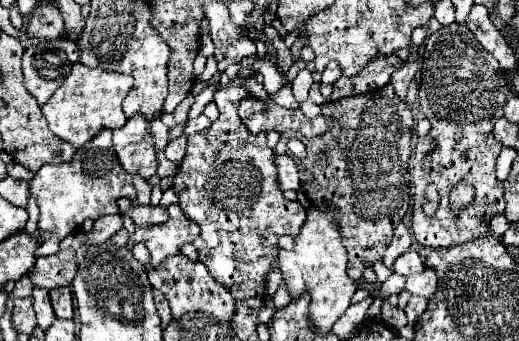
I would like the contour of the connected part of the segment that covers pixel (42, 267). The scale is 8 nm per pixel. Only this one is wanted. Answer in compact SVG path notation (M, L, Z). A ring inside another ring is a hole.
M65 249L65 251L57 251L55 255L37 259L35 267L29 271L29 279L31 279L33 287L55 289L55 287L69 285L73 281L75 273L77 273L75 251Z

